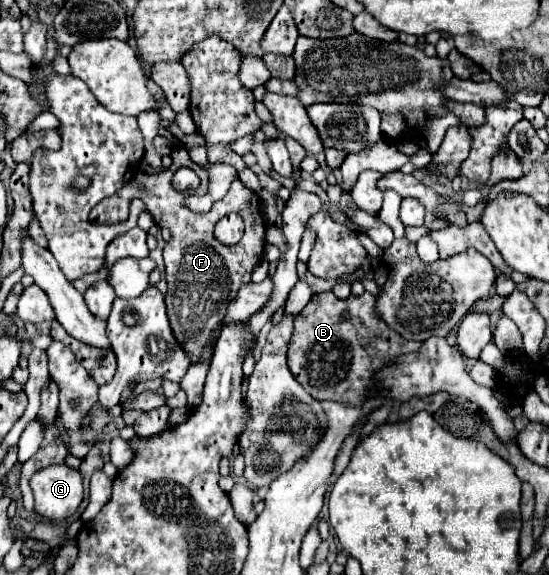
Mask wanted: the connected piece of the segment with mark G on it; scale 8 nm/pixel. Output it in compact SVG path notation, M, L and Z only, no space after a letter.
M50 465L36 471L30 487L36 497L36 513L50 521L72 517L84 497L82 475L68 465Z

